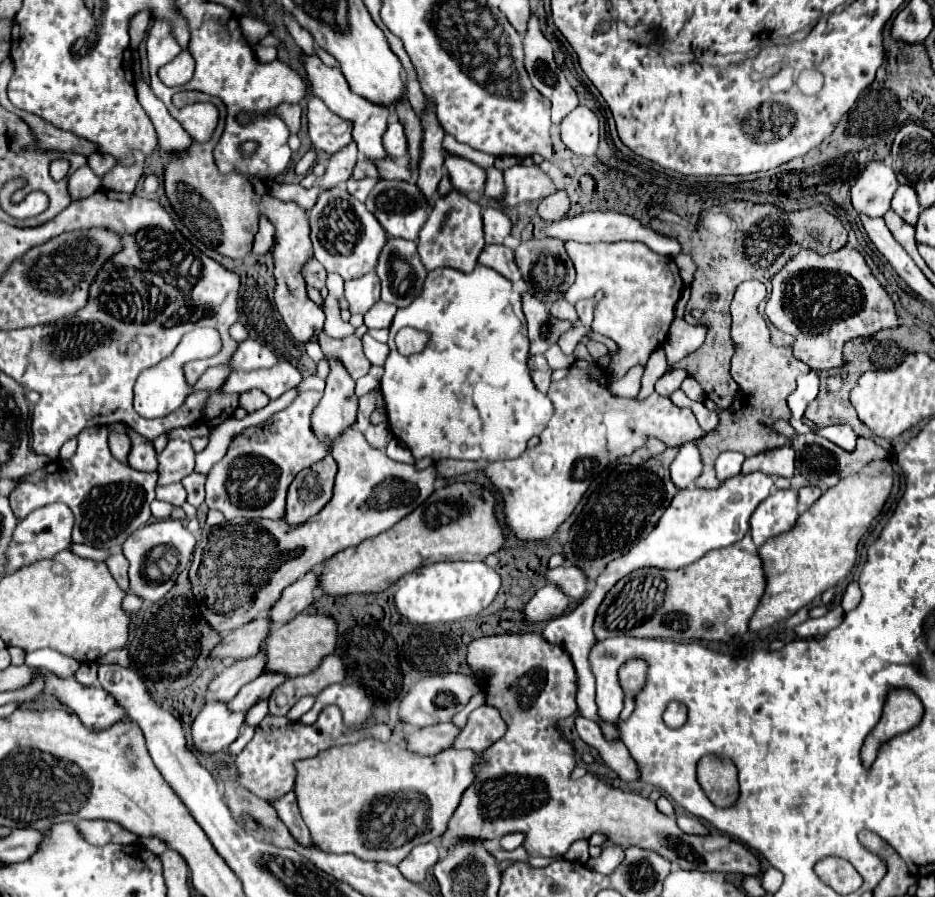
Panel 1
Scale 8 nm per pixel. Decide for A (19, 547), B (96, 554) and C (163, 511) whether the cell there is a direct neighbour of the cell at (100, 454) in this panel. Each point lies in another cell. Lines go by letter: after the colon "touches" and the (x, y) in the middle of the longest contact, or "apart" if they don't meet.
A: touches (47, 504)
B: touches (98, 547)
C: touches (149, 507)

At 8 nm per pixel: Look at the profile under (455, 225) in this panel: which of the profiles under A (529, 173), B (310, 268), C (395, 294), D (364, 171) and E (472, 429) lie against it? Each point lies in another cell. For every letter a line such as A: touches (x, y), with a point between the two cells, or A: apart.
A: apart
B: apart
C: touches (420, 257)
D: apart
E: touches (454, 268)

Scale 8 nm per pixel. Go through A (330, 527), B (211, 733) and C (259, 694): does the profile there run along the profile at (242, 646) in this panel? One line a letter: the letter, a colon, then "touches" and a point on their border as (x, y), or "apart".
A: touches (244, 625)
B: apart
C: apart

